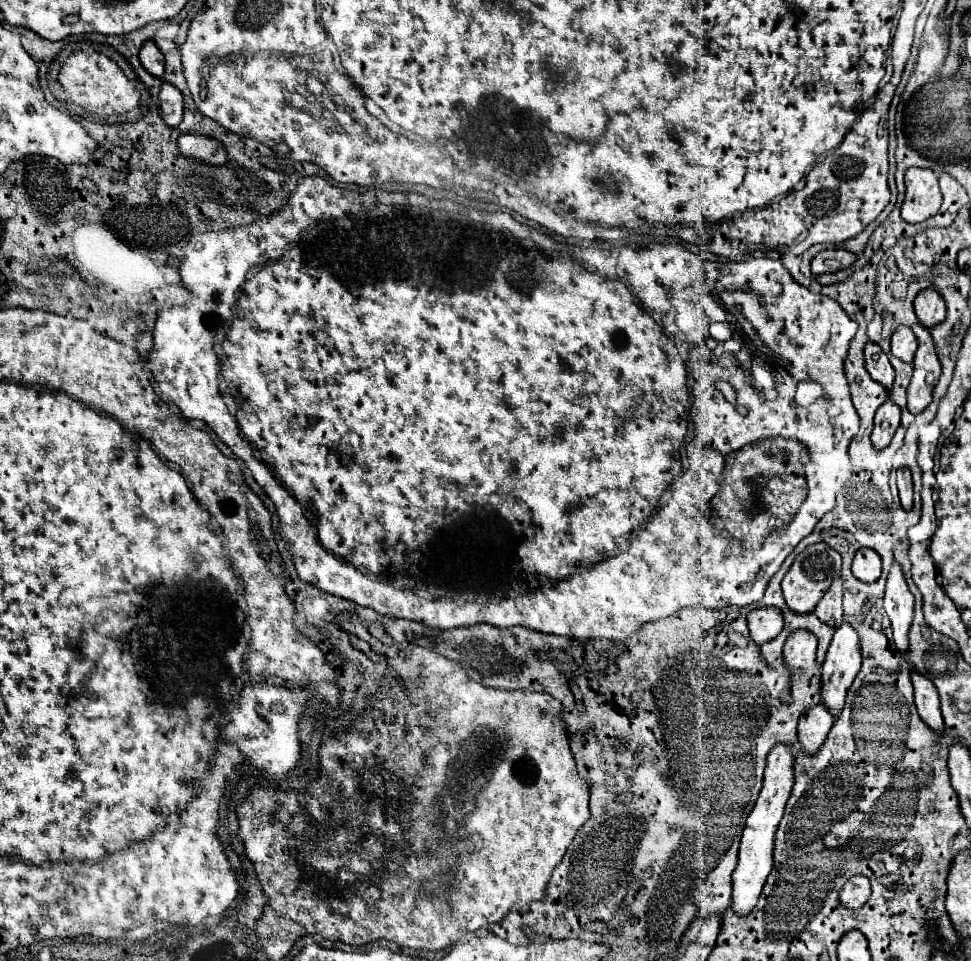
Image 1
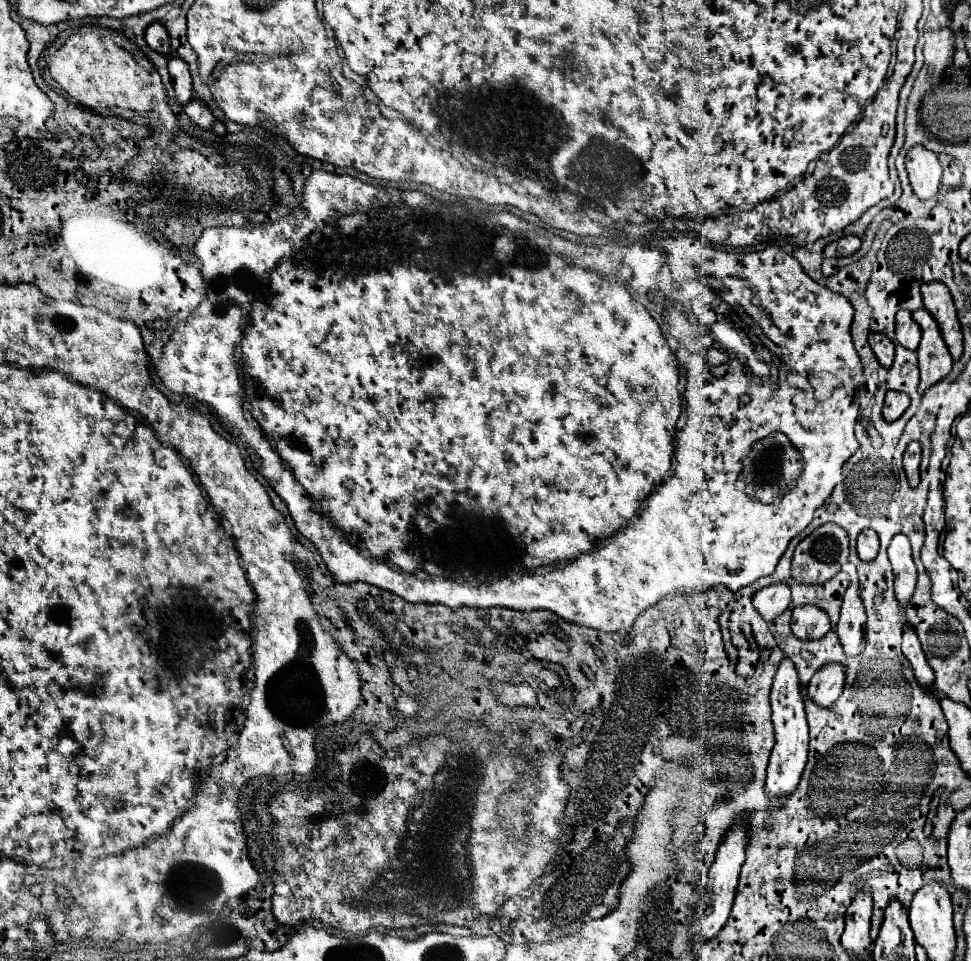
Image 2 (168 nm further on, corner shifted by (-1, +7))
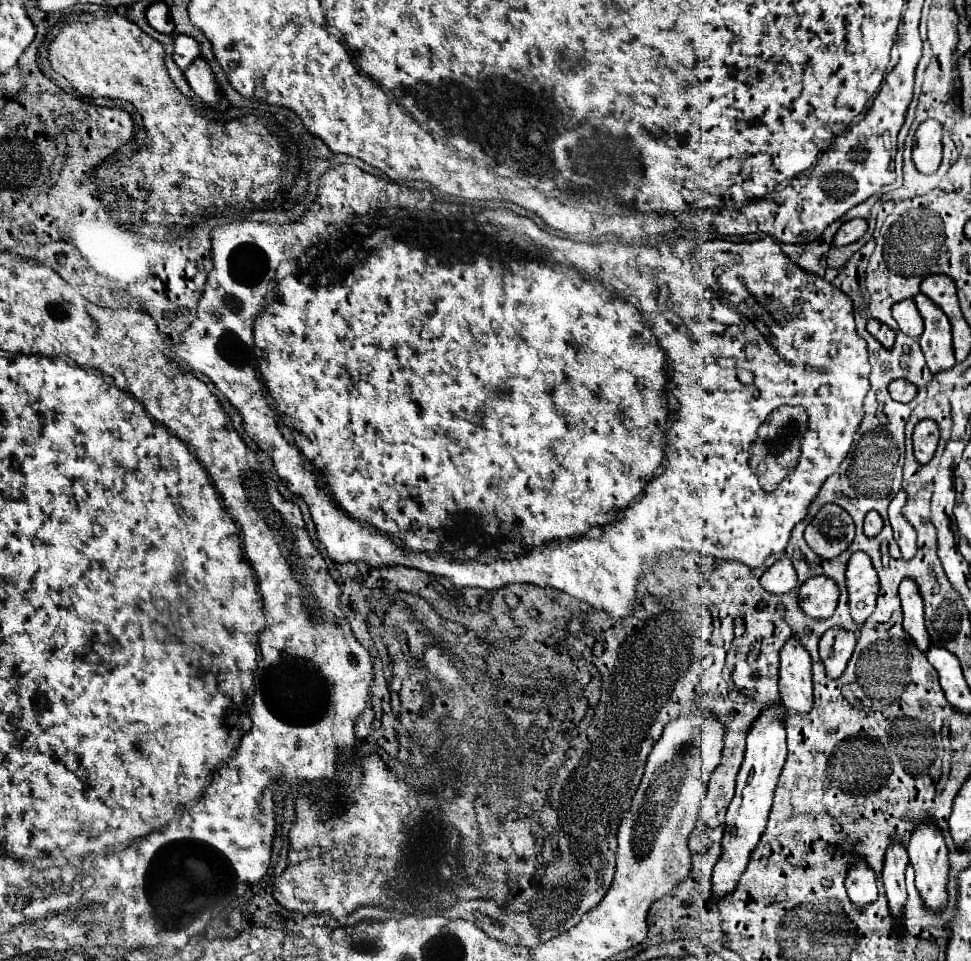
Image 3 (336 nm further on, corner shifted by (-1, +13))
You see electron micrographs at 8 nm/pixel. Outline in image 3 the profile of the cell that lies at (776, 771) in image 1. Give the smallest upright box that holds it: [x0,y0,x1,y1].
[779,636,813,714]

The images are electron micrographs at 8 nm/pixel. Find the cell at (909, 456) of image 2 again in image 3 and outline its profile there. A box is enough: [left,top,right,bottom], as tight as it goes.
[913,420,939,464]

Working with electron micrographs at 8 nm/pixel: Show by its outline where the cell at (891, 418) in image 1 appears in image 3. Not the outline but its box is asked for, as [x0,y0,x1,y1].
[889,378,917,402]

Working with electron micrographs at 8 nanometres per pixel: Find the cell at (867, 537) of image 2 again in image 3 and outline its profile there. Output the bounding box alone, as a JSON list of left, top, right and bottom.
[865,510,883,536]

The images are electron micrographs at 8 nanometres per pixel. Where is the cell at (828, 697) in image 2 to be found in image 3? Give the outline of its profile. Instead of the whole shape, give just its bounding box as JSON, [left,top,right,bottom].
[819,628,855,678]

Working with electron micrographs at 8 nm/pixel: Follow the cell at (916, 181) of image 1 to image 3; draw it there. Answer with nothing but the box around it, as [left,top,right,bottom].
[913,120,941,174]

